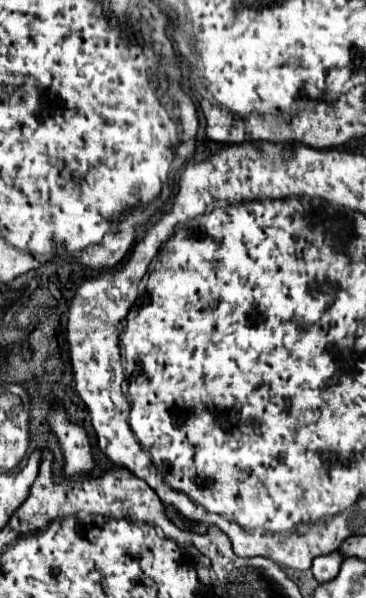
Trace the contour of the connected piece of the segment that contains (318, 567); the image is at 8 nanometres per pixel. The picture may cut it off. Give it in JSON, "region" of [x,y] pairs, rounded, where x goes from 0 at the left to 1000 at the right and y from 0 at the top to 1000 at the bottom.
{"region":[[[907,923],[907,926],[896,926],[896,930],[869,930],[869,933],[858,933],[858,940],[852,940],[852,957],[858,957],[858,967],[869,970],[869,973],[896,973],[896,970],[907,970],[918,960],[923,960],[923,953],[929,953],[929,943],[934,943],[934,926],[923,926],[923,923]]]}

